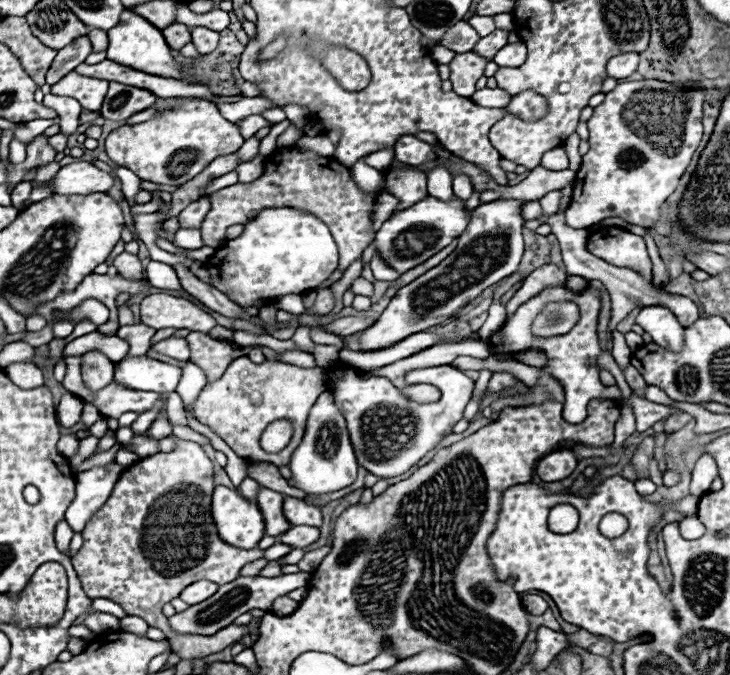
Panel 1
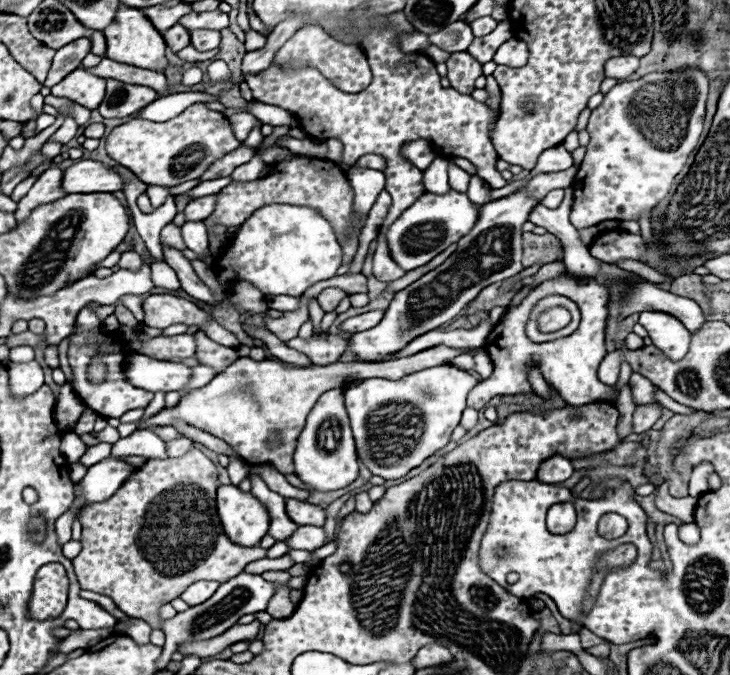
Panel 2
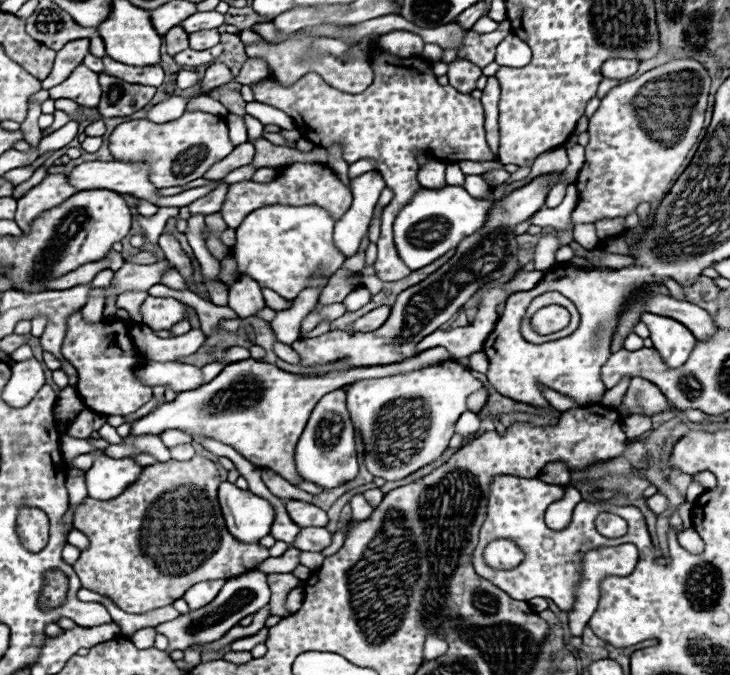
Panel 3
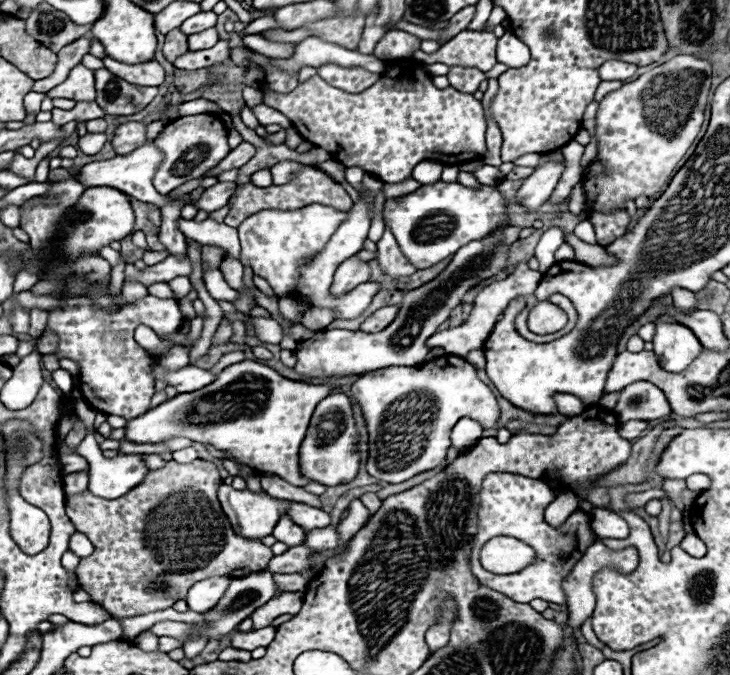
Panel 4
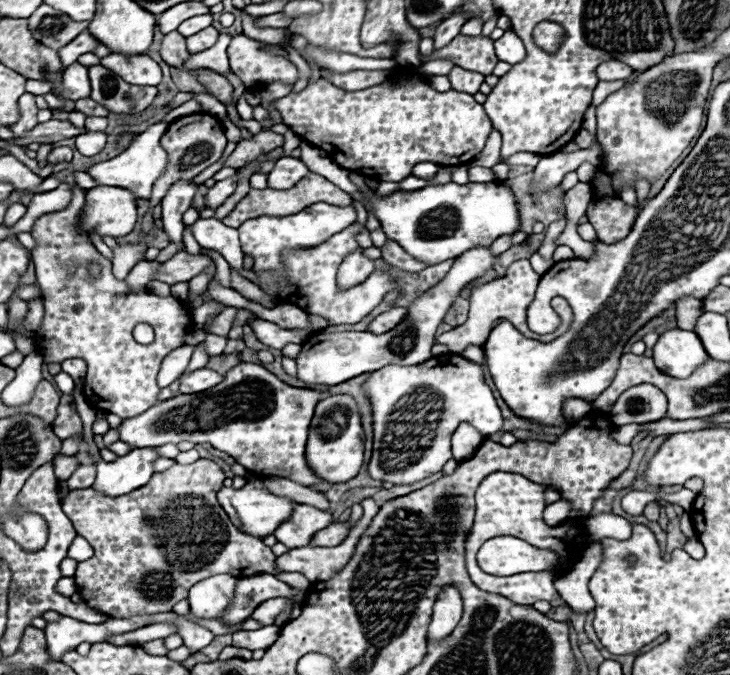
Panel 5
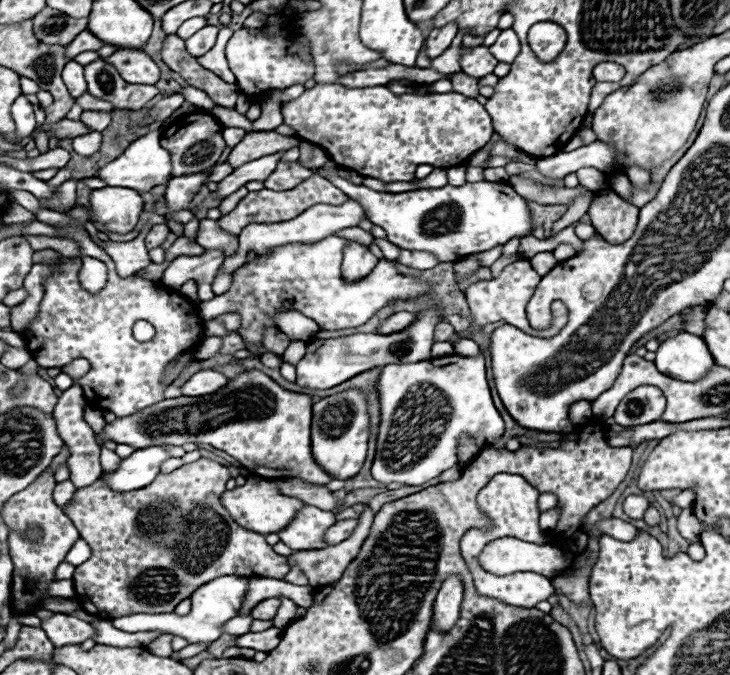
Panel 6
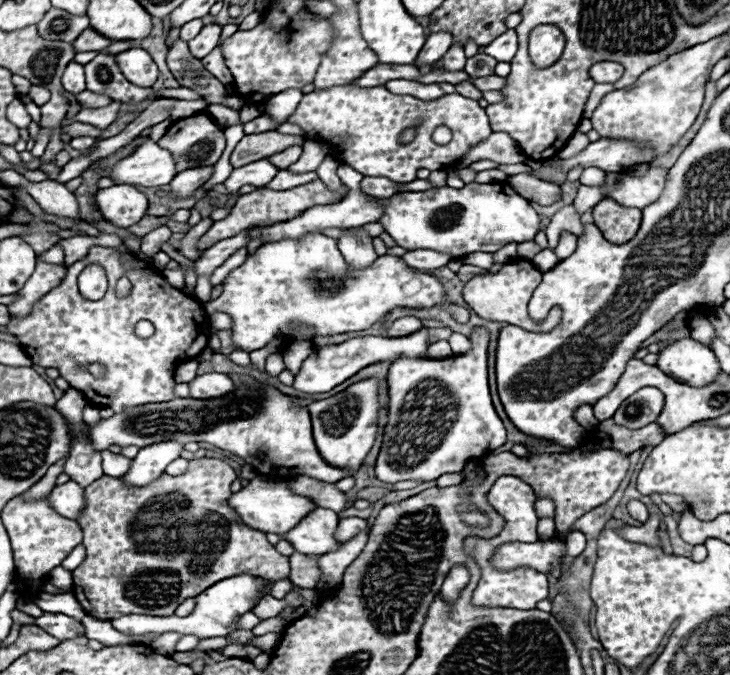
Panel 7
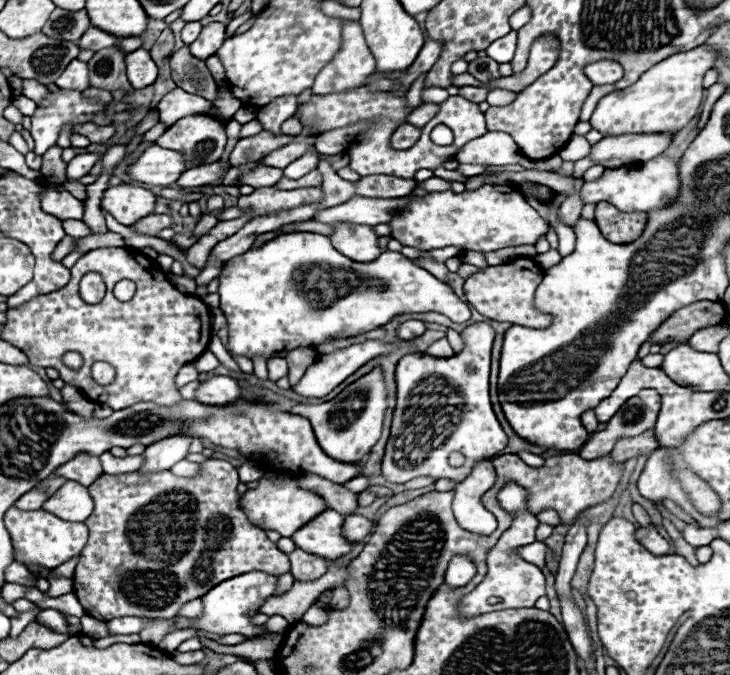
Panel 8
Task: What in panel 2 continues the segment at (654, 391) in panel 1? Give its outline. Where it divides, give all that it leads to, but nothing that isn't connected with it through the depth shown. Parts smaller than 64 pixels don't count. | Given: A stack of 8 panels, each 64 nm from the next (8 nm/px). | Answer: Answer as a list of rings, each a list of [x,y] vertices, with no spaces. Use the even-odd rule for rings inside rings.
[[[657,389],[655,392],[655,398],[662,407],[676,414],[691,415],[695,413],[695,410],[677,403],[676,401],[671,399],[666,393],[659,389]]]

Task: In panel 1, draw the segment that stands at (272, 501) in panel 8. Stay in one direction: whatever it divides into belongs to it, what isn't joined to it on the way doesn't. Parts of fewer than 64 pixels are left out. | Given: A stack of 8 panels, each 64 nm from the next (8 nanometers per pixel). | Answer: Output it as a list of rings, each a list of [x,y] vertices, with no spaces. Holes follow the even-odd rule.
[[[216,486],[212,494],[212,520],[220,540],[226,544],[252,550],[264,536],[264,516],[258,504],[242,498],[236,490]]]

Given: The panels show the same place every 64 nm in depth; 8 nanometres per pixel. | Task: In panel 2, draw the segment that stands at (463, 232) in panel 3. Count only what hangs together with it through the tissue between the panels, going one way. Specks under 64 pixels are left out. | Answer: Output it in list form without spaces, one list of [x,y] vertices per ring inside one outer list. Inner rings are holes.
[[[450,190],[446,196],[426,192],[424,196],[420,196],[420,200],[416,200],[416,204],[406,208],[384,234],[392,260],[406,272],[418,268],[420,264],[426,264],[428,260],[432,260],[432,256],[438,256],[450,244],[460,240],[460,236],[470,232],[472,224],[476,224],[478,208],[480,206],[472,204],[466,194],[460,194],[456,190]]]

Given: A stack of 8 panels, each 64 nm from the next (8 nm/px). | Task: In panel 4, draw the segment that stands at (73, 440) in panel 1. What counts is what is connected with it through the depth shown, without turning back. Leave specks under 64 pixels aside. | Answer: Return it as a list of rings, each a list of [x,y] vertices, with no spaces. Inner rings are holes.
[[[74,390],[74,398],[78,400],[76,414],[82,416],[82,412],[86,412],[86,414],[84,414],[84,416],[86,416],[84,420],[88,420],[90,432],[88,432],[88,436],[86,436],[76,448],[69,448],[66,444],[63,444],[59,452],[65,454],[79,454],[90,462],[90,470],[88,470],[88,478],[90,478],[88,490],[90,490],[94,496],[98,496],[98,498],[120,498],[120,496],[124,496],[128,490],[132,490],[136,484],[140,484],[140,480],[142,480],[142,478],[146,476],[146,472],[148,472],[148,466],[142,462],[142,458],[140,458],[142,454],[120,454],[118,458],[104,458],[102,450],[98,448],[98,444],[96,444],[96,440],[94,440],[94,428],[92,428],[94,418],[92,418],[92,416],[96,416],[96,414],[94,414],[92,408],[88,408],[88,404],[84,404],[84,398],[80,396],[80,390]]]

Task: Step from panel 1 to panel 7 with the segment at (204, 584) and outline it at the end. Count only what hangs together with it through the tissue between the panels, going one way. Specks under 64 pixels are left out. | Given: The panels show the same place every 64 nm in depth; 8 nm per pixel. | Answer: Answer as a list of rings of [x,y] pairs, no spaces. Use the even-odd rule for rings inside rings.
[[[232,576],[232,578],[224,578],[216,584],[212,584],[210,588],[206,588],[204,592],[200,592],[194,600],[196,600],[196,608],[190,616],[178,617],[172,616],[148,616],[148,614],[128,614],[128,616],[120,616],[114,620],[114,628],[124,632],[124,634],[148,634],[148,632],[178,632],[182,636],[198,636],[202,638],[218,638],[218,636],[226,636],[228,632],[232,632],[234,622],[244,614],[250,612],[256,606],[256,592],[264,586],[264,578],[258,576]],[[50,614],[36,618],[36,624],[44,628],[50,636],[58,638],[60,642],[72,640],[73,638],[85,636],[85,628],[79,620],[64,616],[64,614]]]

